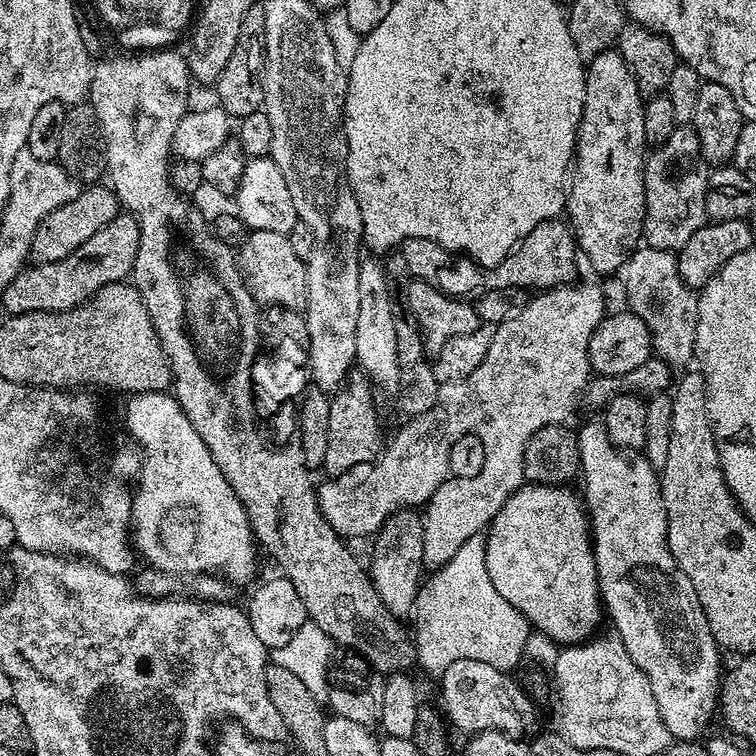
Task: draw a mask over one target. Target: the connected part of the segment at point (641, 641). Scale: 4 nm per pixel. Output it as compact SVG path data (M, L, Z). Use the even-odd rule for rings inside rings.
M599 419L592 420L589 424L584 424L581 428L578 428L576 441L580 447L580 471L582 481L584 480L582 499L586 505L588 522L592 530L592 553L596 558L596 577L600 583L600 595L603 607L606 609L607 619L608 616L612 619L612 624L616 627L614 629L615 635L620 638L626 648L626 654L630 654L630 658L634 658L634 666L638 666L638 670L642 670L646 674L646 678L650 682L650 690L654 690L654 702L658 702L658 714L662 714L662 722L666 722L666 730L670 730L670 734L677 741L699 741L701 739L700 735L707 730L712 716L714 720L718 712L718 693L722 679L722 667L720 668L722 652L716 643L710 626L706 622L706 614L698 602L698 594L694 590L690 578L686 578L686 574L682 574L674 554L670 554L668 519L666 518L666 506L660 489L660 473L643 455L629 454L627 451L614 447L606 434L603 423Z

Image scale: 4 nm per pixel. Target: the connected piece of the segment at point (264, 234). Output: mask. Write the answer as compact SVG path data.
M274 230L249 231L246 242L238 249L240 273L248 283L257 305L286 306L286 310L304 312L306 309L306 270L307 263L294 254L287 235Z

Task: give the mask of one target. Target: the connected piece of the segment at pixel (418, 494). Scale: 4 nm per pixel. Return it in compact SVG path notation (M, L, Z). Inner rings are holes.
M579 284L541 291L529 299L518 318L495 325L494 342L490 342L490 350L486 358L482 358L482 366L458 382L441 384L434 406L430 406L430 410L421 416L405 419L396 437L393 440L391 437L390 443L372 461L365 471L369 472L357 484L343 484L343 479L328 478L321 488L319 485L315 489L320 512L337 536L349 541L360 540L363 536L375 537L388 517L398 511L420 506L416 504L424 504L429 499L428 509L422 512L424 563L439 566L454 558L454 553L468 539L481 535L487 529L510 494L517 492L526 482L524 455L530 438L534 438L542 426L565 423L569 419L567 416L576 408L576 400L578 404L583 397L593 375L588 361L588 347L594 330L606 315L604 292L596 284ZM462 434L474 434L482 438L482 446L486 446L486 463L480 473L474 474L474 478L450 478L450 446L454 446Z

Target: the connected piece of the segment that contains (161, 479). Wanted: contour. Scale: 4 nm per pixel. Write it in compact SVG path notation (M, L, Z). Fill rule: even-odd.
M141 392L129 400L124 424L133 436L129 437L142 449L130 533L139 559L172 578L189 572L192 578L215 574L228 582L246 583L256 572L254 533L242 502L218 470L218 462L210 458L206 442L190 426L190 418L186 418L175 395Z

